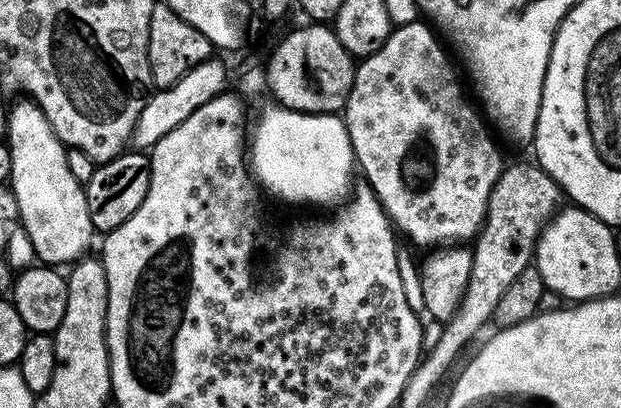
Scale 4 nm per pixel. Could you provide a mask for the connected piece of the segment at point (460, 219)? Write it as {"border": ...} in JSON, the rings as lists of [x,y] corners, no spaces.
{"border":[[[396,27],[378,52],[363,58],[356,66],[352,90],[342,110],[355,164],[359,172],[360,169],[364,172],[364,177],[368,180],[365,181],[367,188],[380,200],[388,220],[414,244],[436,247],[441,243],[448,243],[451,237],[475,238],[484,224],[484,216],[488,214],[490,191],[500,178],[506,161],[500,158],[499,147],[484,130],[486,121],[478,112],[477,106],[464,101],[464,93],[456,82],[451,60],[445,65],[438,65],[438,75],[434,77],[434,81],[424,77],[424,81],[418,81],[414,85],[414,101],[404,101],[404,89],[400,81],[396,81],[398,77],[388,75],[398,73],[398,41],[402,41],[402,30]]]}

